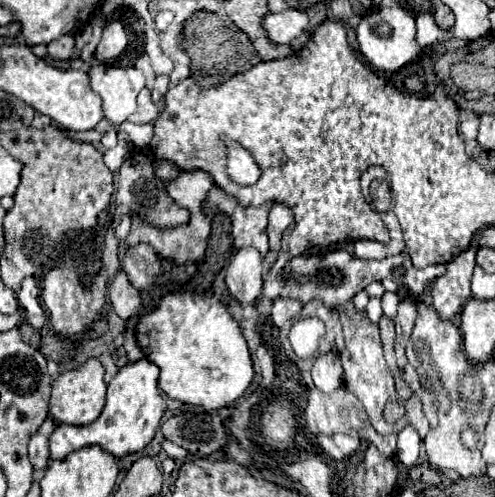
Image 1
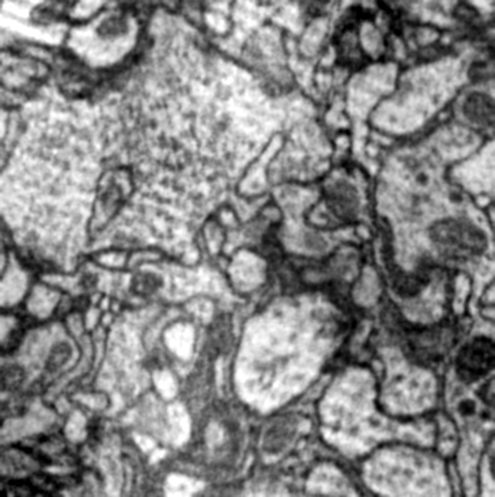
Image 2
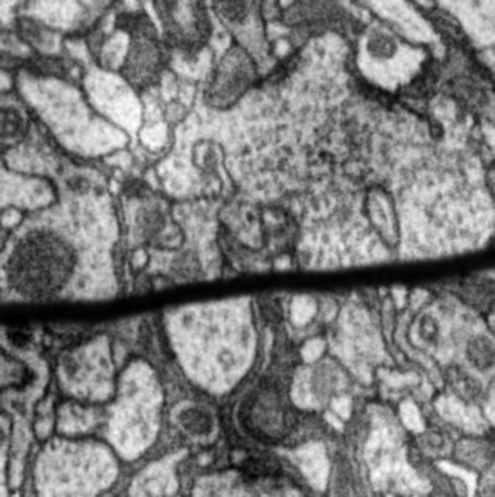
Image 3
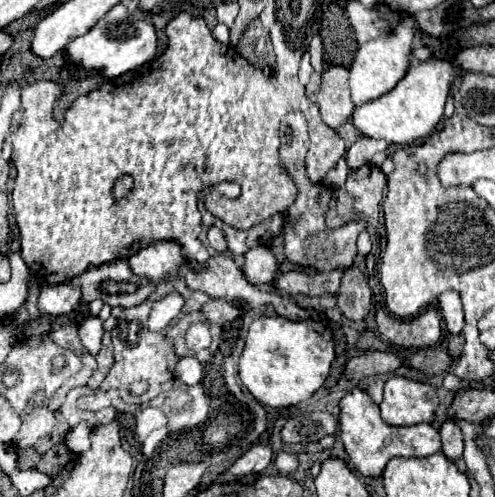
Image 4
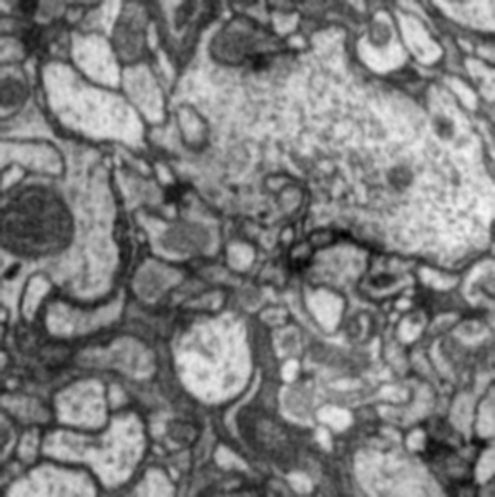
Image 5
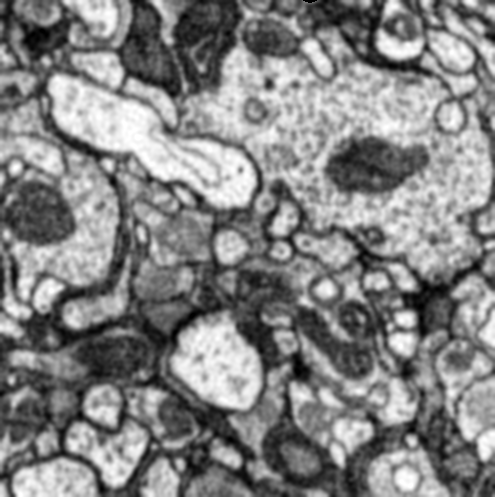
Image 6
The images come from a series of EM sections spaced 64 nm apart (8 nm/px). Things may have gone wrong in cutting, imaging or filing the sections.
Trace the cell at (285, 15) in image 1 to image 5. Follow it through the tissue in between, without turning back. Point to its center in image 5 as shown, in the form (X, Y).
(294, 43)

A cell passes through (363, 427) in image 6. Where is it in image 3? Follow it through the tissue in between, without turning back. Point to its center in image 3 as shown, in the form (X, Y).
(342, 405)

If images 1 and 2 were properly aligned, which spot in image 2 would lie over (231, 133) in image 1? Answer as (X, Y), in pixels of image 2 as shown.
(260, 146)

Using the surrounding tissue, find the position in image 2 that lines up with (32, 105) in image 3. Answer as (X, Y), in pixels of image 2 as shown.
(450, 89)

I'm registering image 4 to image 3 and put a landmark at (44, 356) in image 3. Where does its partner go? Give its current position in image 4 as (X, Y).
(451, 391)

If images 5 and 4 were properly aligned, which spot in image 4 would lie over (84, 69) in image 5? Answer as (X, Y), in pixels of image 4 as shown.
(396, 75)

